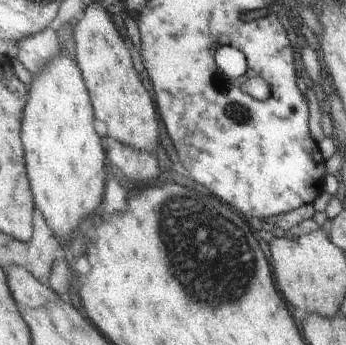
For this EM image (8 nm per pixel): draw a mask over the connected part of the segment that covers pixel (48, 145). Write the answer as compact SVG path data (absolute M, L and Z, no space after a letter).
M66 52L57 54L57 57L43 70L33 76L32 85L30 86L30 108L26 108L26 128L22 128L22 132L26 132L26 136L22 136L22 140L26 140L26 168L30 168L30 182L34 184L34 201L38 202L38 208L42 210L42 216L45 218L46 224L51 228L52 232L62 239L70 239L72 234L79 232L82 220L86 220L88 216L94 218L102 200L104 200L104 192L106 188L106 154L102 148L102 138L96 134L94 130L94 114L92 114L92 103L89 92L87 91L81 68Z

